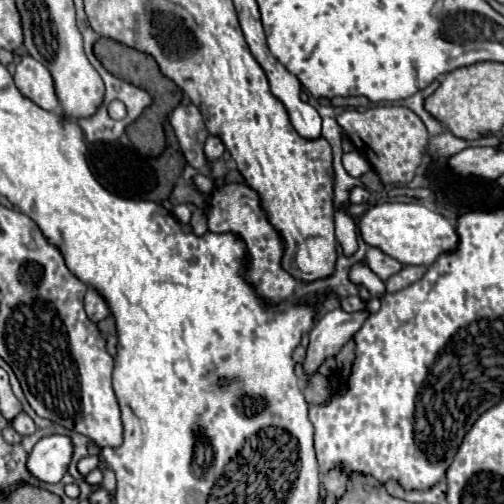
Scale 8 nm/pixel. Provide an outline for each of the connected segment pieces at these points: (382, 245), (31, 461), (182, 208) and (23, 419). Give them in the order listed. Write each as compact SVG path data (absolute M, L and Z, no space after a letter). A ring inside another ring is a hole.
M384 202L372 206L358 222L360 236L366 244L380 248L390 258L400 264L422 264L430 266L442 252L454 250L458 236L452 222L424 204L402 204L402 202Z
M46 436L30 452L26 470L40 482L56 484L68 472L72 442L68 436Z
M178 204L172 208L172 216L178 220L178 222L182 222L183 225L188 225L191 220L192 211L187 204Z
M20 414L20 416L14 420L14 430L16 430L20 436L30 436L30 434L36 432L36 426L34 426L34 422L32 422L30 416Z

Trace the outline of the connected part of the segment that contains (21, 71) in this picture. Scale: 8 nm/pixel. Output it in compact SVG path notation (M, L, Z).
M24 56L20 64L16 66L14 82L18 90L32 98L40 108L50 112L60 112L60 100L56 98L56 88L52 82L52 76L48 74L48 68L40 62L36 62L32 56Z

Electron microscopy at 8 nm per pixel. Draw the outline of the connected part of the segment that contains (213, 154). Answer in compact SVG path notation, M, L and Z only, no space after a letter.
M208 136L206 146L204 146L204 154L206 154L206 160L210 160L210 162L220 160L224 154L224 144L216 136Z

